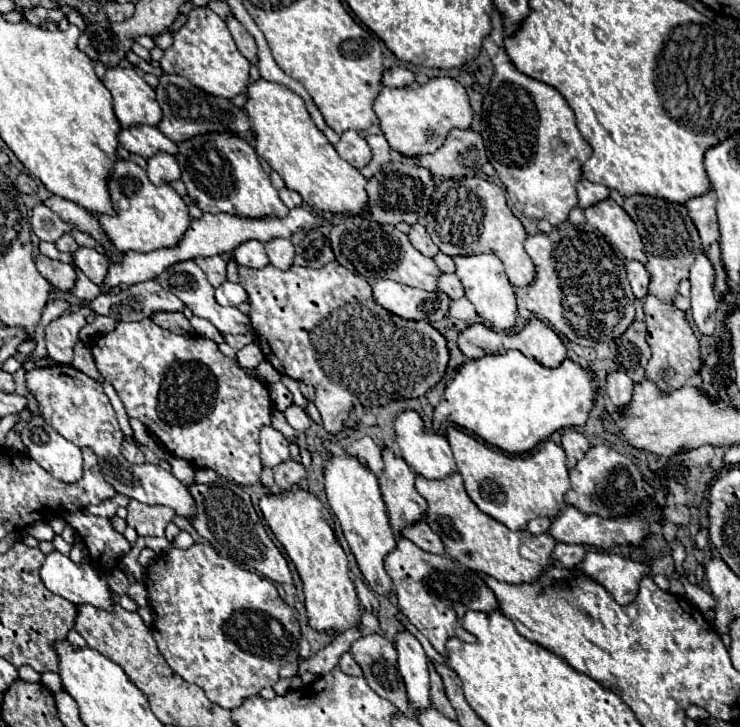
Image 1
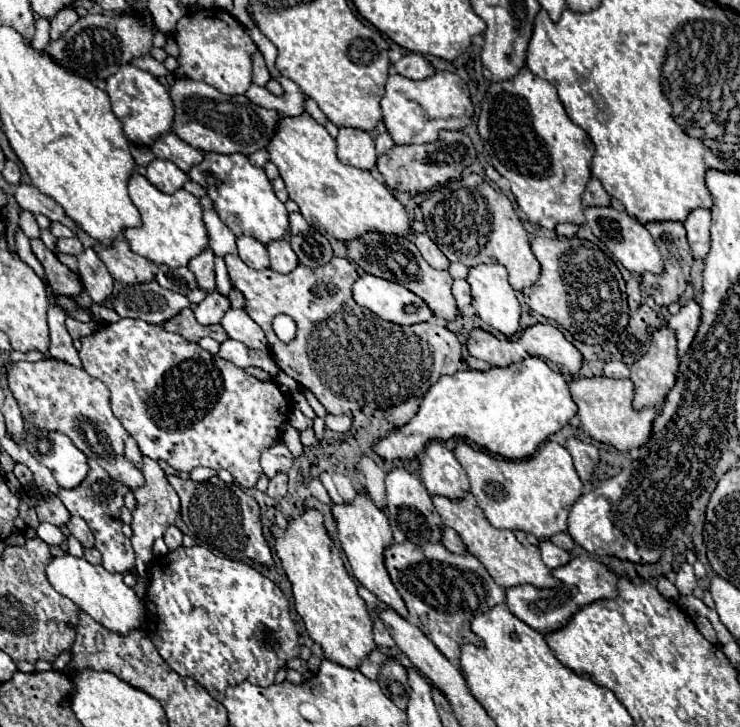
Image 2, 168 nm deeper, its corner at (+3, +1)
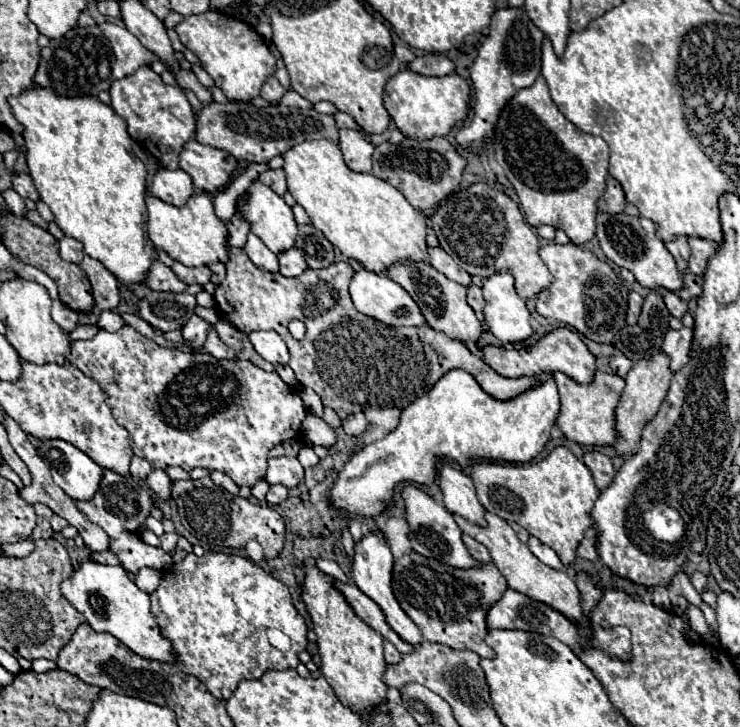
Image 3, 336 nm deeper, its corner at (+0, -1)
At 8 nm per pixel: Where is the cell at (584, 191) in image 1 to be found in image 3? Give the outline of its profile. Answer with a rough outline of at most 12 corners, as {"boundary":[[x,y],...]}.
{"boundary":[[607,178],[597,202],[599,212],[623,212],[625,194],[615,178]]}

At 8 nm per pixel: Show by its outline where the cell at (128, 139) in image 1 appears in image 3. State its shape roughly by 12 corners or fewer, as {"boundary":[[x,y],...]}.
{"boundary":[[189,140],[179,154],[197,190],[215,192],[235,168],[225,150]]}

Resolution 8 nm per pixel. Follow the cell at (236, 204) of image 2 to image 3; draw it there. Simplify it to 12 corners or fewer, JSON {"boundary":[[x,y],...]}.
{"boundary":[[257,178],[237,212],[275,254],[295,244],[281,196]]}

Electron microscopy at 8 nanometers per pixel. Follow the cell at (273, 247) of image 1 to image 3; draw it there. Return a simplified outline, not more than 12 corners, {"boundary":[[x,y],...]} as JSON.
{"boundary":[[297,248],[281,252],[277,258],[281,274],[299,276],[307,264]]}

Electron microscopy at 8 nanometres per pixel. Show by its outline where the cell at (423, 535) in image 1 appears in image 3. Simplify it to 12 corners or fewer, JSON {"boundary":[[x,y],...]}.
{"boundary":[[463,534],[463,544],[479,562],[489,562],[489,552],[471,536]]}

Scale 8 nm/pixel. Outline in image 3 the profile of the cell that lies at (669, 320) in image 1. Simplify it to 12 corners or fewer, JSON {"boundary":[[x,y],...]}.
{"boundary":[[669,356],[639,360],[615,410],[619,440],[639,442],[669,392]]}

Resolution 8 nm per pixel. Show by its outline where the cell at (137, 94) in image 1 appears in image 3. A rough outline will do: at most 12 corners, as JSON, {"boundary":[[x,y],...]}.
{"boundary":[[149,66],[115,80],[113,110],[163,168],[195,134],[179,86]]}

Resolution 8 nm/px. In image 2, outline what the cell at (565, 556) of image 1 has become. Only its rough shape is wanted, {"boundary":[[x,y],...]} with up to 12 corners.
{"boundary":[[548,540],[538,550],[550,570],[568,564],[570,552]]}

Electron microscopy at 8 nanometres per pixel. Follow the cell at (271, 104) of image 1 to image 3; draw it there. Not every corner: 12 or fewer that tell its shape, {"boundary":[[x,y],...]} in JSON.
{"boundary":[[335,142],[283,160],[311,224],[371,272],[427,262],[421,212]]}

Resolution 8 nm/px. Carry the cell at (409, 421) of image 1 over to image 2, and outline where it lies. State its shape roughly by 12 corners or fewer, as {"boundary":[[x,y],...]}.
{"boundary":[[440,442],[428,444],[420,474],[426,490],[458,502],[466,472]]}

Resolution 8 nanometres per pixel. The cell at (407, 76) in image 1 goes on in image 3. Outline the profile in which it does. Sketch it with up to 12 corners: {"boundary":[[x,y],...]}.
{"boundary":[[425,54],[409,62],[423,76],[447,76],[453,62],[443,54]]}

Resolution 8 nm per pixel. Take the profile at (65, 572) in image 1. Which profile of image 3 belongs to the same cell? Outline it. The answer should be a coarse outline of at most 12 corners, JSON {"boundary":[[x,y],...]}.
{"boundary":[[91,560],[61,592],[95,632],[143,658],[175,660],[149,594]]}

